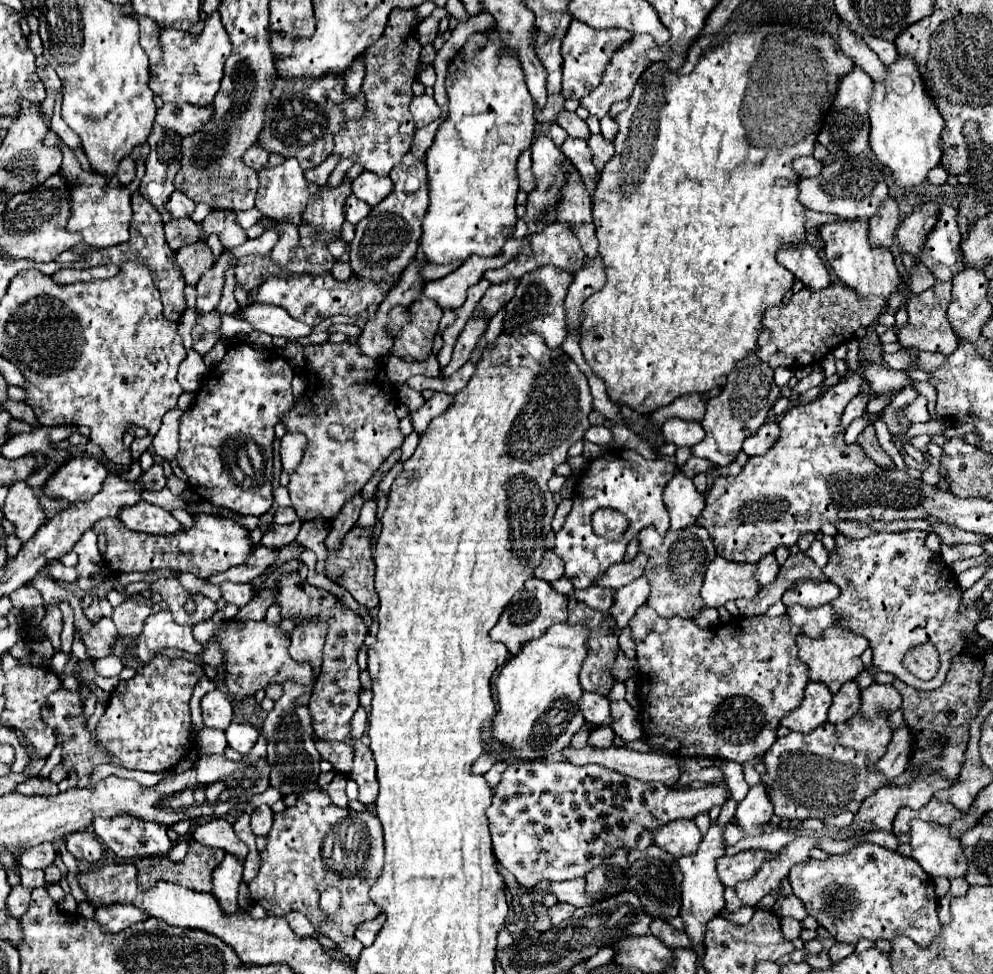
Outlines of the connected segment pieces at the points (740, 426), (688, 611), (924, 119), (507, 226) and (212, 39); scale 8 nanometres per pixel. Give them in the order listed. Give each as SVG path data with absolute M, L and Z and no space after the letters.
M751 352L743 362L739 362L727 376L721 392L707 402L707 414L701 422L705 438L691 448L695 456L713 460L714 465L724 467L735 462L741 452L741 444L747 436L753 436L767 420L769 410L781 398L781 388L773 380L773 370L769 364L759 360L757 352Z
M693 524L681 530L669 530L663 538L659 536L659 532L655 532L655 528L643 528L639 532L639 542L639 550L649 556L645 576L651 580L651 594L647 604L655 608L661 616L695 618L697 610L703 608L703 600L699 596L703 574L709 562L717 556L709 532L703 526Z
M899 56L895 60L895 64L887 66L887 78L881 84L873 86L875 92L871 96L871 134L869 134L869 146L875 152L879 164L883 166L883 170L887 170L893 178L893 182L903 188L917 188L927 180L927 172L935 166L939 166L939 160L943 156L943 148L941 148L941 132L945 128L941 114L937 112L933 100L927 96L919 72L913 64L913 60Z
M495 30L473 34L449 64L445 80L449 94L449 116L439 126L437 136L427 150L429 178L429 210L423 220L421 250L429 264L465 262L469 256L495 256L515 232L515 200L519 192L517 158L533 142L535 134L535 102L527 92L523 70L515 52L509 52Z
M213 12L205 20L205 28L201 34L185 34L183 30L167 28L161 32L163 44L163 60L151 70L149 88L161 96L163 102L189 102L195 106L209 106L219 90L219 82L223 78L223 64L231 54L231 40L219 20L219 14Z

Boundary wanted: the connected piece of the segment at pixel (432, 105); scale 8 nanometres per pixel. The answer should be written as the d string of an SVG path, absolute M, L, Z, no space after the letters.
M421 94L421 96L415 96L411 100L411 114L415 116L415 124L417 128L441 118L441 108L437 106L435 98L433 96L427 96L427 94Z

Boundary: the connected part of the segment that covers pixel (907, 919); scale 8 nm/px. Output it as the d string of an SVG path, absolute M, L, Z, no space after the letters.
M863 842L849 854L830 855L827 860L807 860L807 864L797 864L789 872L789 882L793 894L803 900L809 914L817 918L821 926L829 930L829 934L837 942L857 944L861 938L867 940L891 940L897 934L909 936L919 946L931 944L931 940L939 934L939 918L937 918L937 896L933 890L933 882L927 872L907 856L897 854L895 850L881 848L877 844Z

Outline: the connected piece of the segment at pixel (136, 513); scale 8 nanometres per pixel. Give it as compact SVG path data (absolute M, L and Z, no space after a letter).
M145 500L133 504L131 508L123 508L119 512L119 520L129 530L149 532L149 534L175 534L181 530L181 524L171 516L171 512L153 506Z

